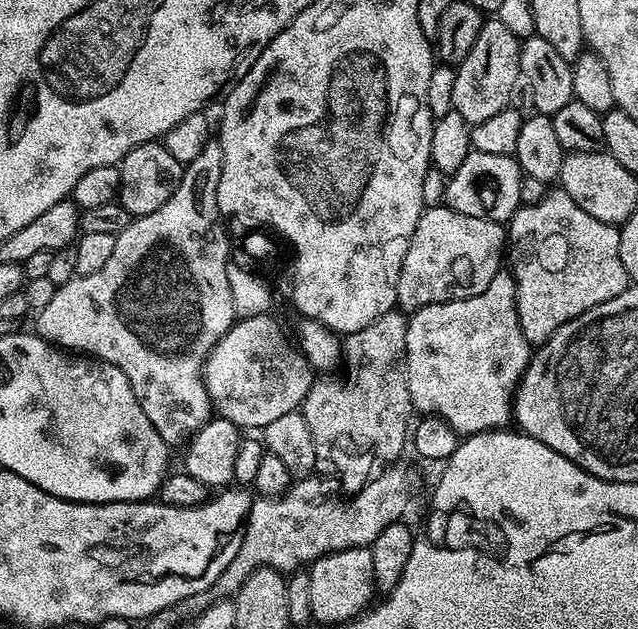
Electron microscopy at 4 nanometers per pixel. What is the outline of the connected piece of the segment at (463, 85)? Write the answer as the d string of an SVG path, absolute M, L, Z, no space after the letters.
M498 17L486 20L477 33L477 41L473 41L473 49L469 49L469 57L459 64L453 81L453 109L465 117L472 125L501 113L512 102L511 94L521 83L519 74L520 39L509 33L506 25L501 25Z

